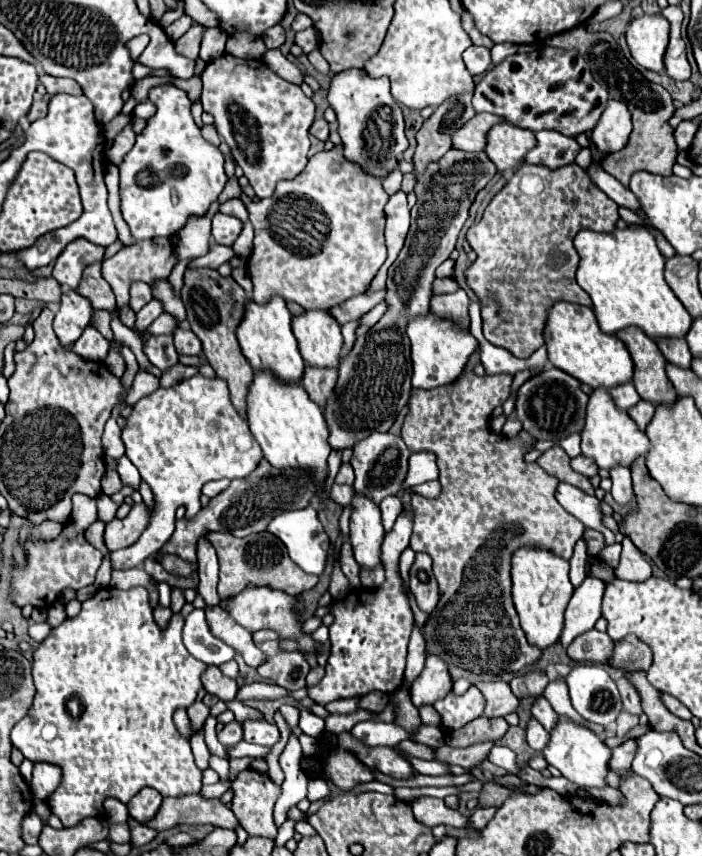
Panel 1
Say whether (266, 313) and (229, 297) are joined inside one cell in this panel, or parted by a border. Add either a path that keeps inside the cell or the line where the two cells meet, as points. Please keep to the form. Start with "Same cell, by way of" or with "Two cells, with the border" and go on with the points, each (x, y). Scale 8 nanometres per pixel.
Two cells, with the border (250, 298), (244, 306), (244, 315), (235, 333), (238, 344), (240, 344), (242, 349), (242, 354), (252, 365), (253, 369)

